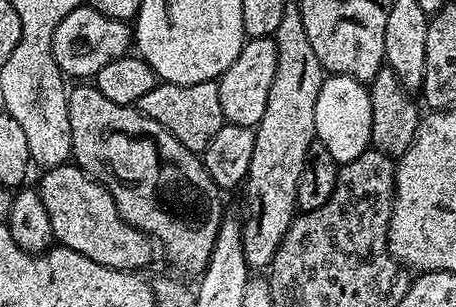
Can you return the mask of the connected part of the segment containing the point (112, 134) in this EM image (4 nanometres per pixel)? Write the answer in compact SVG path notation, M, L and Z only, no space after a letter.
M75 85L70 88L69 129L71 154L74 162L86 175L97 180L110 193L121 217L148 239L163 246L167 259L183 271L202 273L215 248L219 224L225 218L221 189L203 168L202 158L191 151L173 133L169 133L148 115L142 115L138 106L117 105L105 97L94 85Z

